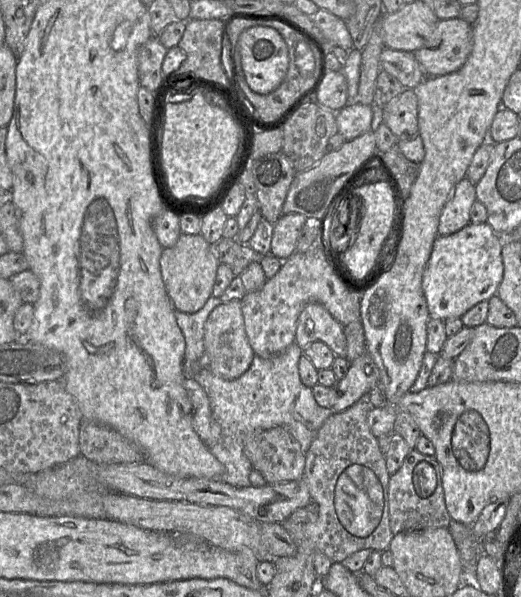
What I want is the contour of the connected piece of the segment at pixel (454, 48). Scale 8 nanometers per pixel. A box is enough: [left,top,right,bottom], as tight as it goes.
[414,17,472,77]

